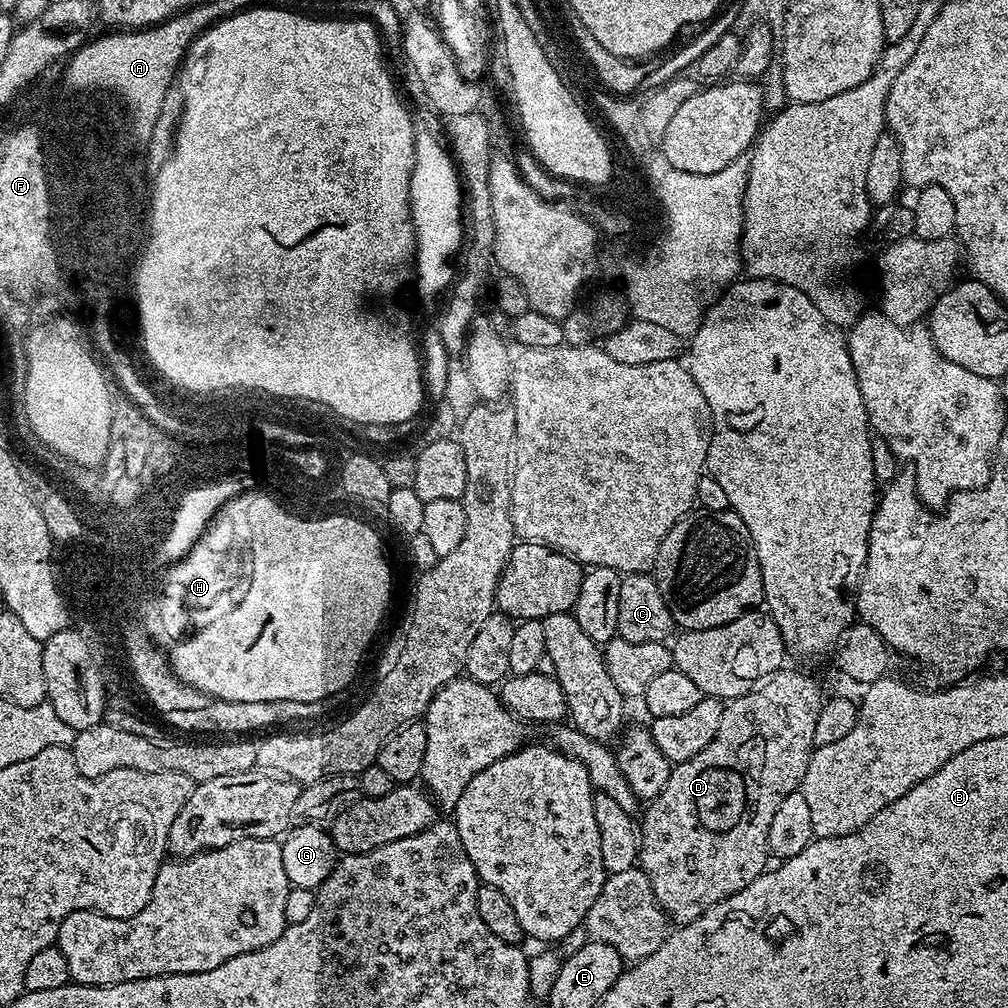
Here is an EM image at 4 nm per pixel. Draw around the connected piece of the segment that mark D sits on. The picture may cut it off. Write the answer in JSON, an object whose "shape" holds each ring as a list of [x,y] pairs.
{"shape":[[[791,666],[781,668],[773,676],[751,688],[746,694],[735,696],[733,700],[725,703],[722,726],[718,726],[718,734],[714,734],[714,742],[710,742],[710,746],[706,746],[706,750],[694,754],[694,758],[675,765],[670,778],[666,778],[666,786],[662,786],[659,794],[643,809],[644,821],[641,819],[638,824],[640,833],[638,866],[648,875],[648,881],[654,890],[654,898],[659,902],[660,909],[668,915],[668,919],[673,925],[688,924],[694,918],[706,914],[706,910],[710,910],[710,906],[730,898],[730,894],[738,894],[738,890],[750,886],[750,882],[754,882],[754,878],[758,878],[769,867],[770,821],[774,819],[774,814],[778,811],[782,798],[786,794],[797,791],[804,780],[806,766],[812,757],[813,748],[816,747],[814,725],[818,722],[818,714],[822,710],[825,699],[825,693],[820,693],[820,684],[814,677],[807,676],[806,673],[799,672],[798,669],[791,668]]]}

